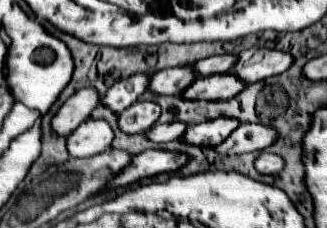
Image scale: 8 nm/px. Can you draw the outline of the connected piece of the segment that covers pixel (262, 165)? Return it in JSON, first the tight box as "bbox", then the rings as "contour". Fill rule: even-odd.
{"bbox":[254,152,284,174],"contour":[[[262,152],[254,162],[254,166],[260,174],[278,174],[284,168],[282,164],[284,164],[282,158],[276,154],[270,154],[270,152]]]}

